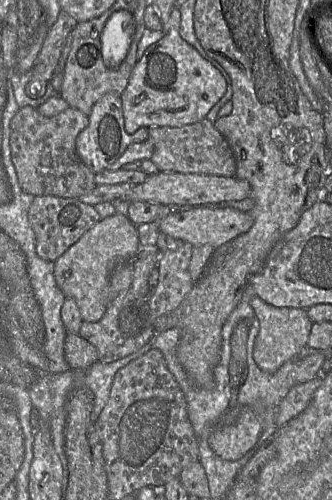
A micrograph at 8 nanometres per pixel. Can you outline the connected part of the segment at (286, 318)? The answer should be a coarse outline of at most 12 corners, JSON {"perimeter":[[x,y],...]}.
{"perimeter":[[250,300],[259,321],[253,359],[276,372],[307,346],[306,309]]}

